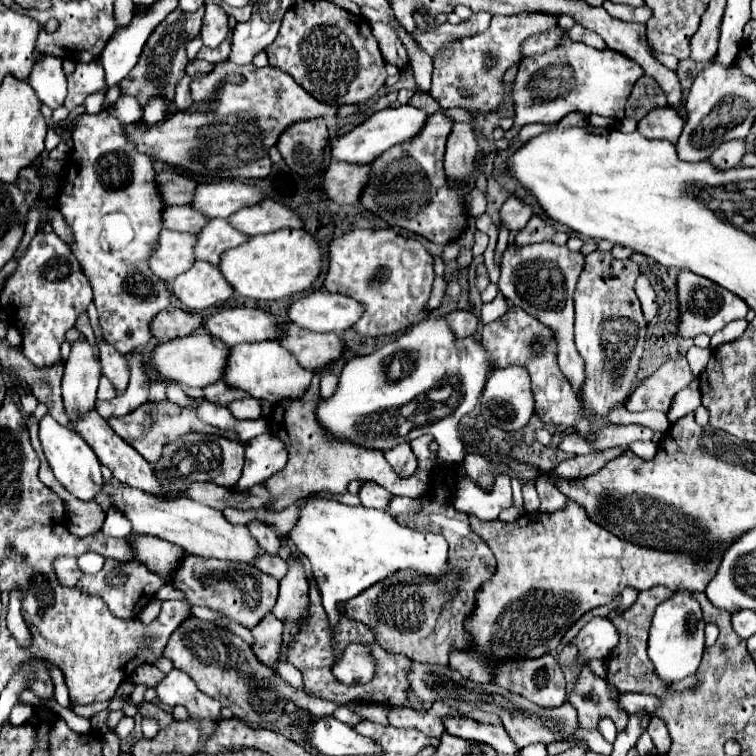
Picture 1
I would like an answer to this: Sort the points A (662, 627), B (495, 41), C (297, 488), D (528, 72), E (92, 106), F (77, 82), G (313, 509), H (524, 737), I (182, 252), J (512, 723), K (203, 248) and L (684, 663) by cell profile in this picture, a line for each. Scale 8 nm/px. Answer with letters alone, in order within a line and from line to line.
A L
B
C
D
E
F
G
H J
I
K

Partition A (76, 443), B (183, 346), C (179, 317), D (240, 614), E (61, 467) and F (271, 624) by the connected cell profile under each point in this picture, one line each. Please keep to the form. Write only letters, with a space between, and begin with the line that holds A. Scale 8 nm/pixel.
A E
B
C
D
F

